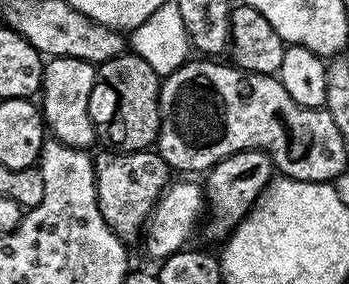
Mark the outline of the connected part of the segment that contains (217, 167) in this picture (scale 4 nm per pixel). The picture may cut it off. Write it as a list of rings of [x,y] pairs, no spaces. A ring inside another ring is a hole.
[[[262,150],[238,152],[221,162],[217,162],[206,173],[205,200],[209,207],[205,212],[203,232],[211,240],[226,241],[231,231],[245,219],[255,207],[268,184],[273,179],[273,165],[270,156]],[[272,172],[272,173],[271,173]],[[207,220],[207,225],[206,224]]]

